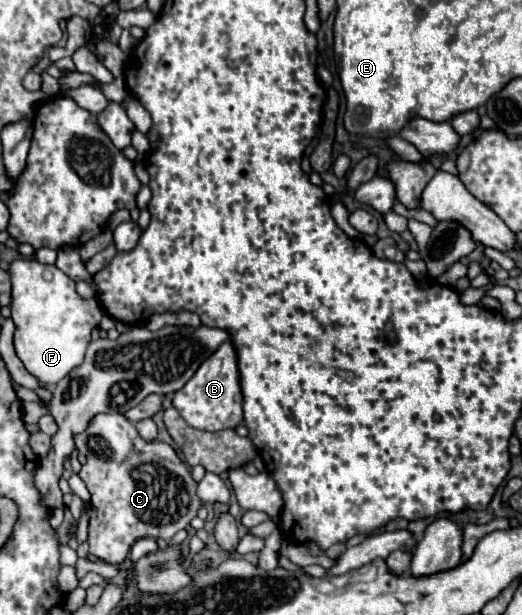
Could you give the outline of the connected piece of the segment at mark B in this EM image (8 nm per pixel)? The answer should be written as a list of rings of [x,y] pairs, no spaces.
[[[224,342],[198,370],[196,374],[180,388],[172,398],[174,408],[180,416],[198,430],[224,430],[236,428],[242,424],[242,392],[240,392],[240,374],[236,364],[236,352],[230,342]]]

